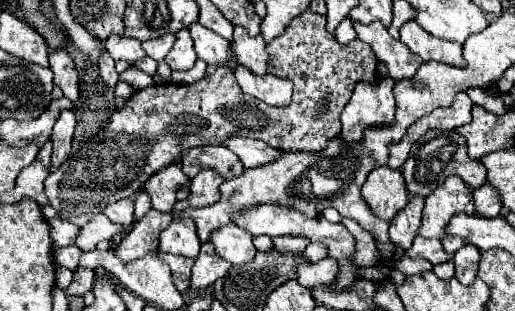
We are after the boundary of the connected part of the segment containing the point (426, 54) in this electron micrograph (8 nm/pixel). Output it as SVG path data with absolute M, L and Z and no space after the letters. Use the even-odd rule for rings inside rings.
M415 20L405 22L401 26L401 42L405 46L409 46L411 52L421 56L423 62L435 60L435 62L443 62L449 66L457 66L457 68L465 66L465 60L461 54L463 52L461 44L431 36L429 32L421 30L421 26Z

